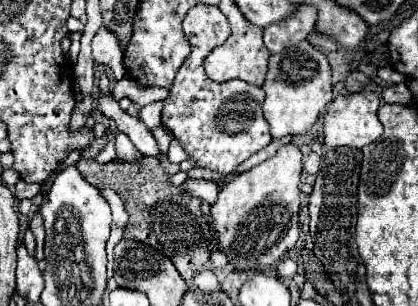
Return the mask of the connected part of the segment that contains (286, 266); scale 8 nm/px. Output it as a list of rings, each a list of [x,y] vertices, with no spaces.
[[[283,258],[283,260],[277,264],[277,272],[279,272],[279,276],[283,276],[283,278],[293,278],[293,276],[297,274],[297,264],[295,264],[293,260],[289,260],[289,258]]]

